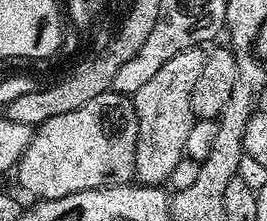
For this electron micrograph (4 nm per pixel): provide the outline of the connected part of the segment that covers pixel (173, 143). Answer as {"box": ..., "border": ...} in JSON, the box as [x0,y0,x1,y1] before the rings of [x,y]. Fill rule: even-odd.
{"box":[131,48,206,186],"border":[[[201,48],[184,50],[171,56],[171,60],[167,60],[167,64],[163,64],[163,68],[159,68],[159,72],[155,72],[155,76],[151,76],[143,88],[139,88],[139,92],[131,95],[137,117],[133,172],[138,183],[147,186],[168,183],[175,164],[185,157],[187,132],[191,132],[195,121],[191,108],[191,88],[195,88],[195,80],[199,72],[203,72],[205,56],[206,51]]]}

